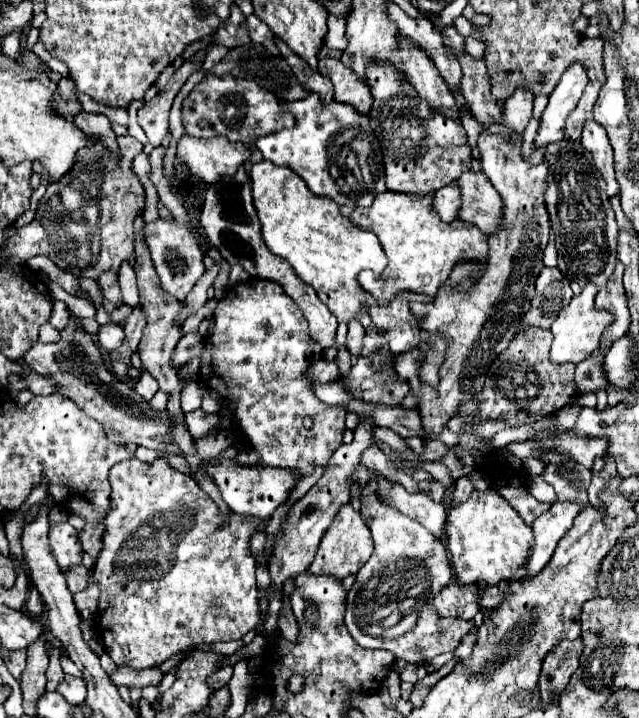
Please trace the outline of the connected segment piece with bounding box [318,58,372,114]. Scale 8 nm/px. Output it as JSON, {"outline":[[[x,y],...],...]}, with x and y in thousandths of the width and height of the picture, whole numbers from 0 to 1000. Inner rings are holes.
{"outline":[[[504,81],[498,89],[498,97],[504,106],[516,109],[523,117],[523,139],[535,145],[548,145],[551,150],[560,150],[560,156],[576,159],[582,148],[582,131],[570,111],[560,111],[548,95],[541,95],[526,81]]]}

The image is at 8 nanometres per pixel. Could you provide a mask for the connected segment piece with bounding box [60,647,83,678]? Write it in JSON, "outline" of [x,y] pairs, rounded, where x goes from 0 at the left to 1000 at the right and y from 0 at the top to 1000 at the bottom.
{"outline":[[[94,901],[94,908],[95,908],[94,923],[99,936],[102,939],[130,944],[128,937],[121,930],[121,928],[113,922],[113,919],[106,915],[106,912],[100,909],[99,901]]]}

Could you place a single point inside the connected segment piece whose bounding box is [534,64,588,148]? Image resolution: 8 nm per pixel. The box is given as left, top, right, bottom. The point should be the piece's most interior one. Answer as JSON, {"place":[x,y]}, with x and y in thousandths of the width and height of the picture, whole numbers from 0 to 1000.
{"place":[881,139]}

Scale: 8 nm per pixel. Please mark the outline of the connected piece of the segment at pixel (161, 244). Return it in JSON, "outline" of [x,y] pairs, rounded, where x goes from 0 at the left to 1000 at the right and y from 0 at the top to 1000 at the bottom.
{"outline":[[[250,304],[244,309],[228,312],[228,337],[241,362],[244,382],[254,393],[254,401],[260,401],[260,407],[275,415],[291,415],[307,390],[319,382],[316,351],[307,340],[304,326],[291,315],[282,315],[275,309],[260,309]]]}

